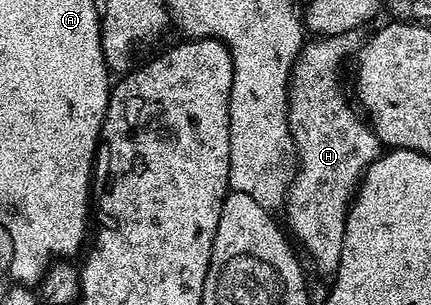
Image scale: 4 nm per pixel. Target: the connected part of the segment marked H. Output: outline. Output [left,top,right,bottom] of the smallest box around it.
[282,31,382,274]

